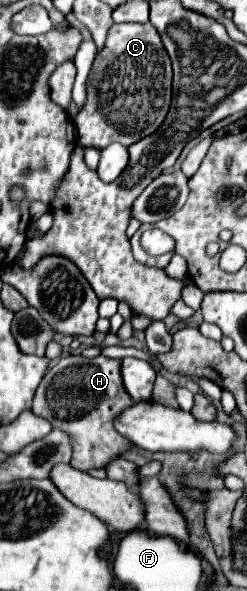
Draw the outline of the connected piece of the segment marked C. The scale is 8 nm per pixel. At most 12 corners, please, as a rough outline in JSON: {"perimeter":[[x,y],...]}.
{"perimeter":[[151,23],[113,25],[75,119],[77,141],[133,145],[171,105]]}

